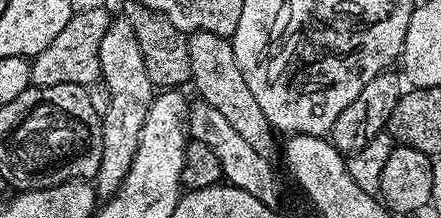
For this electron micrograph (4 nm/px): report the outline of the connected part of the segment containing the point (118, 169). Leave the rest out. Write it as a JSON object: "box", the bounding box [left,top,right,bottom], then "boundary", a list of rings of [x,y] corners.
{"box":[94,17,154,200],"boundary":[[[122,17],[109,22],[100,42],[100,73],[102,81],[110,89],[110,109],[106,109],[102,116],[102,165],[94,176],[94,186],[97,196],[106,200],[120,188],[134,161],[134,153],[138,153],[138,137],[154,98],[154,88],[146,73],[146,61],[142,61],[142,49],[138,49],[138,37],[134,37],[134,29],[130,29]]]}

